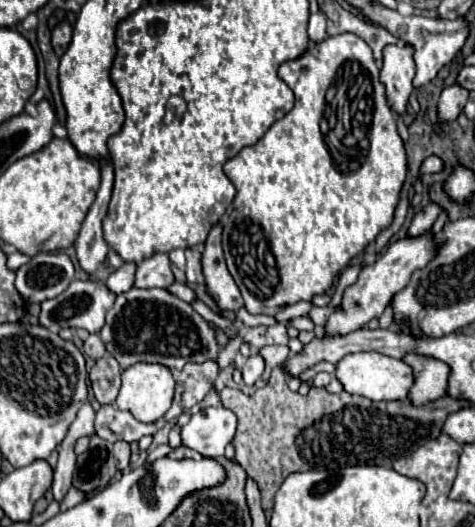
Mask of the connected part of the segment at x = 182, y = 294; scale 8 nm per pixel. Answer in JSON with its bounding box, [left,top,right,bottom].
[165,282,195,302]

